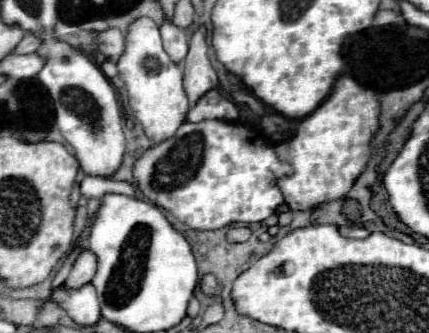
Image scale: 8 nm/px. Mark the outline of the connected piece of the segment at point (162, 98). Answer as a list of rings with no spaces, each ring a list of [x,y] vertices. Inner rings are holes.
[[[138,17],[138,19],[134,19],[128,25],[124,53],[120,55],[120,59],[118,59],[116,65],[118,65],[118,75],[120,75],[120,79],[126,85],[126,91],[128,91],[128,99],[130,99],[130,107],[134,111],[134,117],[144,127],[144,133],[148,135],[148,139],[152,139],[154,143],[160,143],[160,141],[172,137],[172,133],[176,133],[176,129],[184,123],[184,113],[188,111],[188,97],[186,97],[184,87],[182,87],[182,63],[174,63],[164,53],[158,25],[152,19]]]

